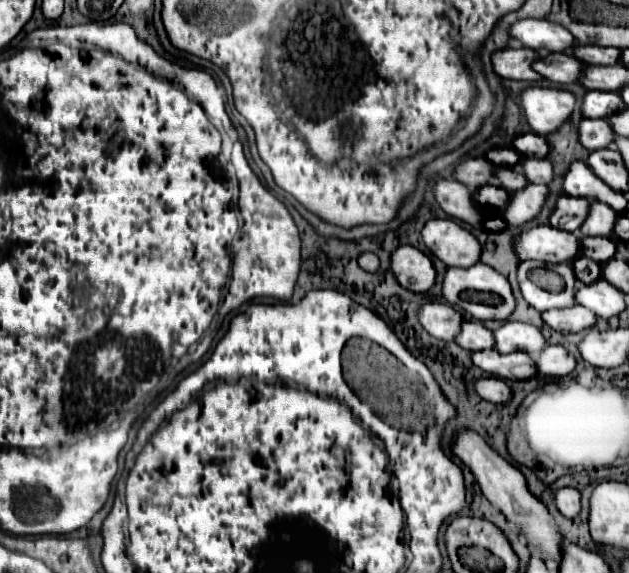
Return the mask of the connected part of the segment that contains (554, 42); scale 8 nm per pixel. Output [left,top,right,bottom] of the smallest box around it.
[509,18,573,52]

